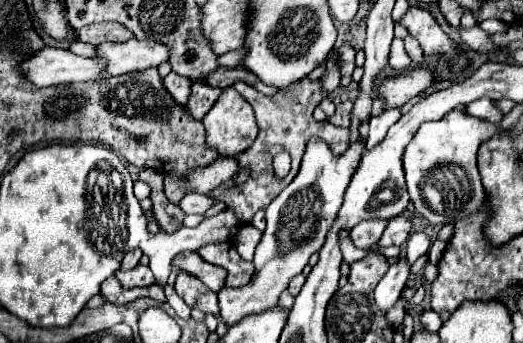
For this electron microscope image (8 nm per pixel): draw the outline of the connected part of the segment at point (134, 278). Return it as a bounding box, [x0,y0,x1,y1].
[116,265,156,289]

